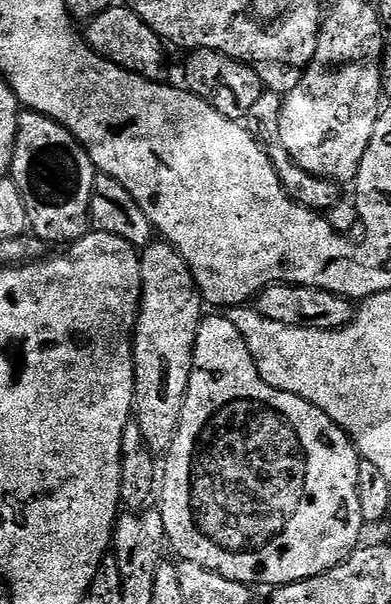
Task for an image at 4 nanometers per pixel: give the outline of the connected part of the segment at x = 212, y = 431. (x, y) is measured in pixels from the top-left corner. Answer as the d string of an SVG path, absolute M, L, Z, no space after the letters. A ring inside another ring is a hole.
M224 321L223 326L204 324L199 327L199 335L195 341L193 352L193 368L189 376L189 388L185 396L185 404L181 412L181 420L177 428L177 436L173 440L166 455L167 467L161 470L161 496L163 506L161 513L167 541L170 549L176 550L184 562L201 564L201 568L209 568L229 580L256 584L260 582L266 588L284 586L297 580L305 580L317 576L326 570L332 570L338 562L343 561L352 550L360 545L359 537L363 534L365 523L361 516L361 500L357 496L357 468L360 464L359 451L347 437L347 433L339 427L325 412L321 412L313 404L301 400L301 396L293 396L289 392L274 390L257 372L253 364L253 356L237 328L232 322Z

